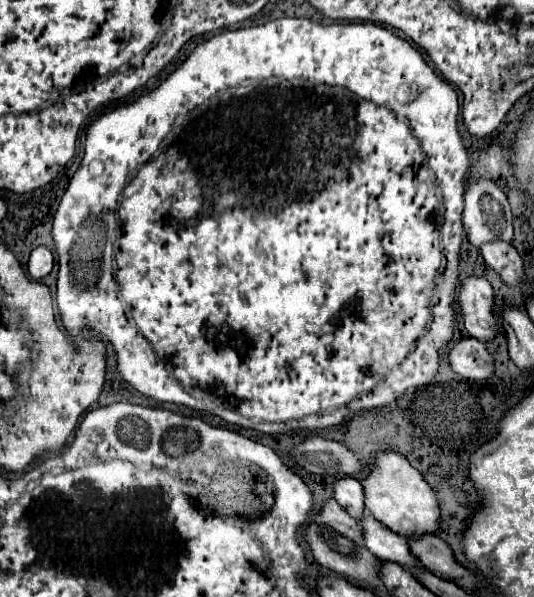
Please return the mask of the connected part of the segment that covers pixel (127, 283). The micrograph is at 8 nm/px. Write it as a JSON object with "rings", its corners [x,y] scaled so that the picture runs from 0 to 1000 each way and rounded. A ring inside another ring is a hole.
{"rings":[[[522,30],[522,34],[515,34],[515,37],[500,37],[500,39],[496,39],[496,40],[489,40],[489,42],[487,42],[487,44],[483,44],[483,42],[474,42],[474,47],[455,47],[455,50],[429,50],[429,54],[418,54],[418,57],[406,57],[406,60],[399,60],[399,64],[395,64],[395,67],[388,67],[388,70],[380,70],[380,74],[373,74],[373,77],[369,77],[369,80],[365,80],[365,84],[361,84],[361,87],[358,87],[358,90],[354,90],[354,97],[350,97],[350,101],[346,101],[346,104],[343,104],[343,107],[339,107],[339,111],[335,111],[335,114],[331,114],[331,117],[328,117],[328,121],[320,121],[320,124],[316,124],[316,127],[313,127],[313,131],[309,131],[309,134],[305,134],[305,137],[301,137],[301,141],[298,141],[298,144],[294,144],[294,147],[290,147],[290,151],[287,151],[287,154],[279,154],[279,157],[272,157],[272,161],[264,161],[264,164],[257,164],[257,168],[253,168],[253,171],[245,171],[245,174],[230,174],[230,178],[219,178],[219,181],[215,181],[215,184],[204,184],[204,188],[197,188],[197,191],[193,191],[193,194],[185,194],[185,198],[182,198],[182,201],[178,201],[178,204],[174,204],[174,208],[170,208],[170,211],[167,211],[167,214],[163,214],[163,238],[159,238],[159,261],[155,261],[155,271],[152,271],[152,278],[148,278],[148,285],[144,285],[144,288],[140,288],[140,295],[137,295],[137,298],[133,298],[133,302],[129,302],[129,312],[125,312],[125,318],[122,318],[122,325],[118,325],[118,332],[114,332],[114,342],[110,342],[110,348],[107,348],[107,355],[103,355],[103,369],[99,369],[99,399],[103,399],[103,409],[107,409],[107,425],[110,425],[110,459],[107,459],[107,479],[110,479],[110,523],[114,523],[114,536],[118,536],[118,543],[122,543],[122,549],[125,549],[125,553],[129,553],[129,559],[133,559],[133,563],[137,563],[137,570],[140,570],[140,573],[148,573],[148,570],[155,570],[155,566],[159,566],[159,563],[163,563],[163,559],[185,559],[185,563],[193,563],[193,566],[200,566],[200,570],[204,570],[204,573],[208,573],[208,576],[212,576],[212,583],[215,583],[215,590],[219,590],[219,613],[223,613],[223,623],[227,623],[227,626],[230,626],[230,633],[234,633],[234,637],[238,637],[238,640],[242,640],[242,643],[245,643],[245,647],[249,647],[249,650],[257,650],[257,653],[260,653],[260,657],[264,657],[264,660],[272,660],[272,663],[279,663],[279,667],[283,667],[283,668],[287,668],[287,670],[288,670],[288,672],[292,672],[292,673],[296,673],[296,675],[309,675],[309,673],[318,673],[318,675],[324,675],[324,677],[343,677],[343,680],[354,680],[354,683],[360,683],[360,685],[363,685],[363,687],[373,687],[373,688],[384,688],[384,690],[391,690],[391,692],[397,692],[397,693],[401,693],[401,695],[404,695],[404,697],[408,697],[408,698],[410,698],[410,700],[414,700],[414,702],[418,702],[418,704],[421,704],[421,705],[423,705],[423,707],[427,707],[427,709],[433,709],[433,710],[442,710],[442,712],[444,712],[444,714],[449,714],[449,715],[455,715],[455,717],[470,717],[470,719],[476,719],[476,720],[479,720],[479,722],[483,722],[483,724],[487,724],[487,725],[491,725],[491,727],[498,727],[498,729],[521,729],[521,727],[530,727],[530,725],[536,725],[536,724],[541,724],[541,720],[560,720],[560,717],[579,717],[579,720],[590,720],[590,717],[612,717],[612,715],[620,715],[620,714],[629,714],[629,712],[633,712],[633,710],[635,710],[635,707],[644,707],[644,705],[648,705],[648,702],[652,702],[652,695],[659,695],[659,693],[661,693],[661,692],[665,692],[665,690],[670,690],[670,688],[672,688],[672,683],[699,683],[699,680],[717,680],[717,677],[725,677],[725,673],[732,673],[732,670],[736,670],[736,667],[743,667],[743,663],[747,663],[747,660],[751,660],[751,657],[755,657],[755,653],[762,653],[762,650],[770,650],[770,647],[788,647],[788,643],[800,643],[800,640],[807,640],[807,637],[811,637],[811,630],[815,630],[815,623],[818,623],[818,613],[822,613],[822,586],[826,586],[826,580],[833,580],[833,573],[837,573],[837,570],[841,570],[841,566],[845,566],[845,563],[848,563],[848,526],[852,526],[852,516],[848,516],[848,509],[852,509],[852,482],[856,482],[856,476],[860,476],[860,472],[856,472],[856,439],[860,439],[860,409],[863,409],[863,402],[867,402],[867,395],[871,395],[871,389],[867,389],[867,375],[863,375],[863,355],[867,355],[867,315],[871,315],[871,308],[867,308],[867,302],[871,302],[871,295],[875,295],[875,248],[871,248],[871,245],[867,245],[867,238],[863,238],[863,228],[860,228],[860,218],[856,218],[856,194],[860,194],[860,174],[856,174],[856,154],[852,154],[852,151],[848,151],[848,147],[845,147],[845,144],[841,144],[841,141],[837,141],[837,137],[833,137],[833,134],[826,134],[826,131],[822,131],[822,127],[818,127],[818,124],[815,124],[815,121],[811,121],[811,117],[807,117],[807,114],[803,114],[803,111],[800,111],[800,107],[796,107],[796,101],[792,101],[792,97],[788,97],[788,90],[785,90],[785,87],[781,87],[781,84],[777,84],[777,80],[773,80],[773,77],[770,77],[770,74],[766,74],[766,70],[758,70],[758,67],[751,67],[751,64],[743,64],[743,60],[740,60],[740,55],[738,55],[738,52],[736,52],[736,50],[734,50],[734,49],[740,49],[740,47],[732,47],[732,45],[727,45],[727,44],[723,44],[723,45],[715,45],[715,44],[712,44],[712,42],[710,42],[710,40],[699,40],[699,39],[697,39],[697,37],[672,37],[672,35],[646,35],[646,34],[620,34],[620,32],[618,32],[618,30],[612,30],[612,32],[616,32],[616,34],[618,34],[618,37],[616,37],[616,39],[614,39],[614,40],[609,40],[609,39],[599,39],[599,40],[594,40],[594,37],[582,37],[582,34],[571,34],[571,30]],[[485,245],[507,245],[507,248],[511,248],[511,251],[519,251],[519,248],[526,248],[526,251],[519,251],[519,255],[545,255],[545,245],[552,245],[552,251],[556,251],[556,245],[560,245],[560,248],[564,248],[564,255],[560,255],[560,261],[552,261],[552,268],[545,268],[545,275],[522,275],[522,281],[515,281],[515,275],[507,275],[507,255],[500,255],[500,261],[493,261],[493,275],[485,275],[485,268],[481,268],[481,261],[470,261],[470,258],[474,258],[474,255],[470,255],[470,251],[485,251]],[[208,429],[212,429],[212,432],[215,432],[215,439],[219,439],[219,459],[215,459],[215,466],[212,466],[212,432],[208,432]],[[811,466],[815,466],[815,474],[816,474],[816,481],[820,481],[820,482],[824,482],[824,486],[830,486],[830,494],[826,494],[826,499],[824,499],[824,504],[822,504],[822,506],[820,506],[820,509],[818,509],[818,511],[816,511],[816,513],[815,513],[815,514],[811,514],[811,516],[809,516],[809,528],[811,528],[811,538],[809,538],[809,539],[807,539],[807,541],[805,541],[805,543],[803,543],[803,549],[800,549],[800,556],[796,556],[796,563],[792,563],[792,549],[796,549],[796,546],[800,546],[800,536],[807,536],[807,519],[803,519],[803,516],[807,516],[807,496],[811,496],[811,482],[815,482],[815,476],[807,476],[807,472],[811,472]]]}

